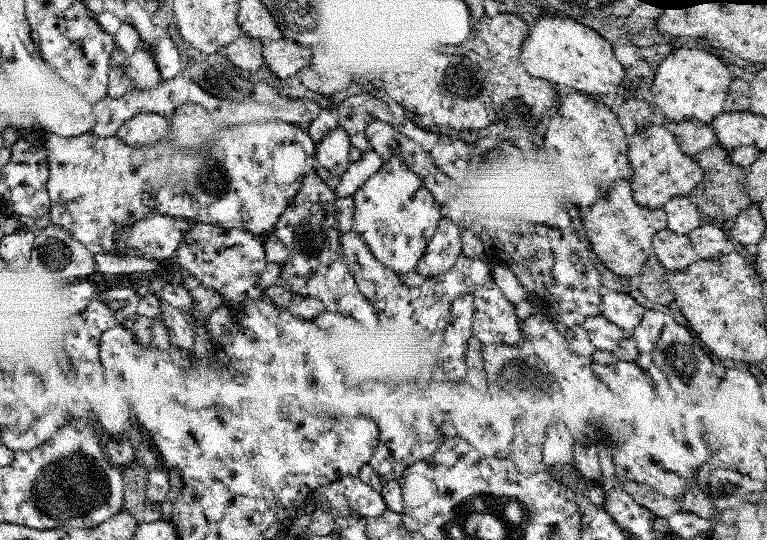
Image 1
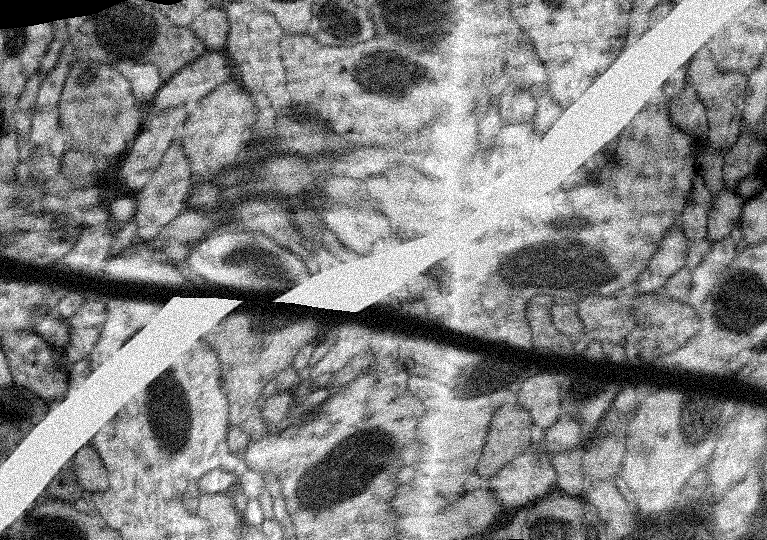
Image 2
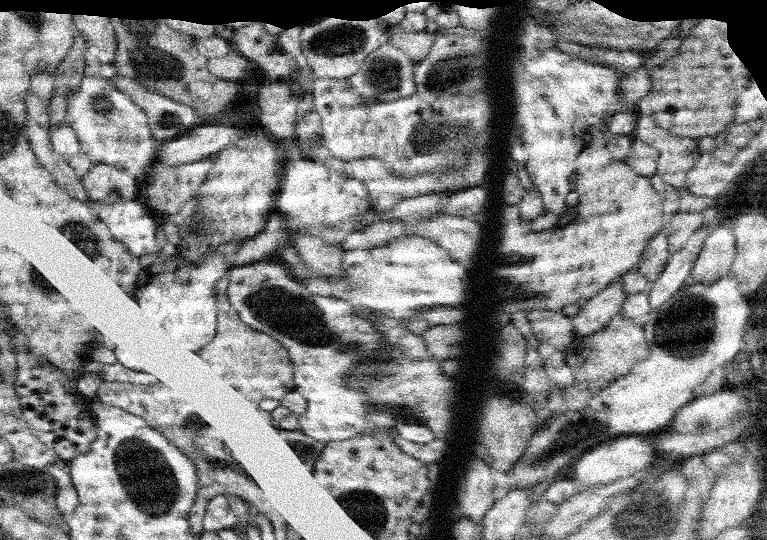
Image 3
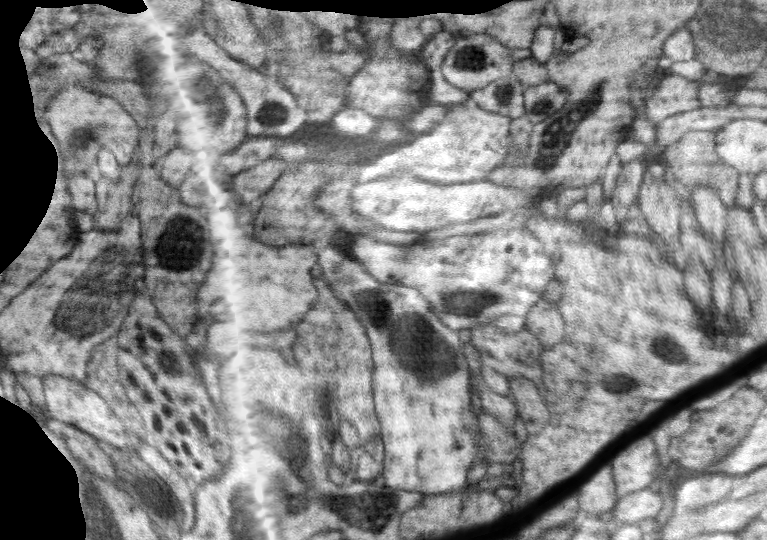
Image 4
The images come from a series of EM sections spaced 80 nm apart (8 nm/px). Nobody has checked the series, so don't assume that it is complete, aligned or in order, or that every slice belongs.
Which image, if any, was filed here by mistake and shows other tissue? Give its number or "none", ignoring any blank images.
1

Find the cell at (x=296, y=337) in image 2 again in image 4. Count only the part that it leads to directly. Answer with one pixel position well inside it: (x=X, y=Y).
(x=335, y=358)

